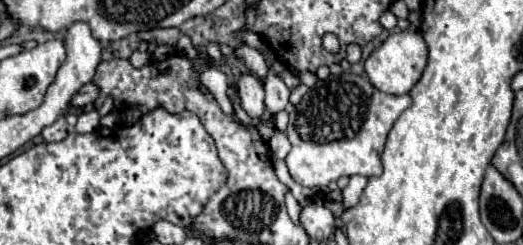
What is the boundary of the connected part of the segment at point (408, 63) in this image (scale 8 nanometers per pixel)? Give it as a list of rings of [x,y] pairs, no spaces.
[[[419,32],[391,34],[365,62],[365,72],[371,84],[387,94],[407,94],[421,78],[427,66],[427,44]]]

